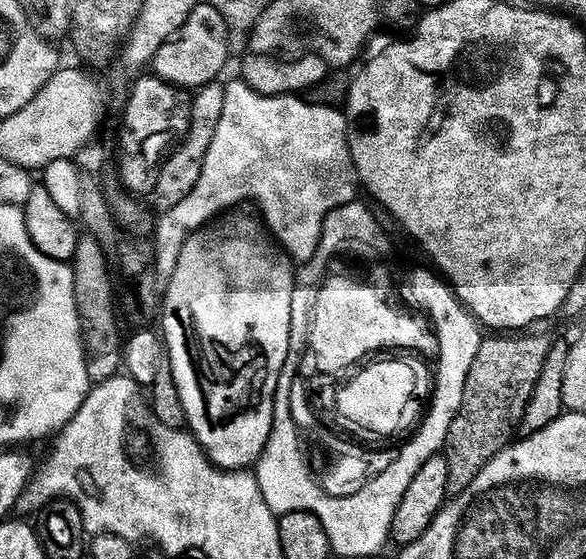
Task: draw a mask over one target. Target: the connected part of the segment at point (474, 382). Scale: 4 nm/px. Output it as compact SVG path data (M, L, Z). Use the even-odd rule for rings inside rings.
M488 337L481 341L478 356L474 356L470 376L466 376L466 392L462 392L462 408L448 433L448 488L452 492L471 487L474 476L478 476L478 472L482 472L482 468L486 468L486 464L490 464L490 460L517 437L524 424L530 396L534 396L534 388L552 351L551 337Z

